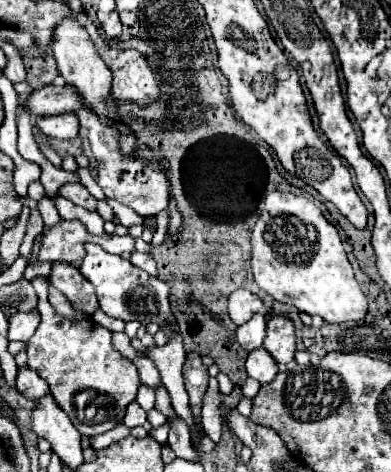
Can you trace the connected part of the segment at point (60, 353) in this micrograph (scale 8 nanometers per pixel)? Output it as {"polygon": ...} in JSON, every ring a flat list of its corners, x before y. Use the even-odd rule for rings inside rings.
{"polygon":[[35,278,31,284,39,294,41,322,27,342,27,364,49,384,55,402,69,414,73,426,83,436,95,436,113,430,123,422,125,410,135,400,141,384,135,364,113,348,111,332,91,318,59,318,59,314,55,314,47,302,49,284,45,278],[81,392,87,392,87,396,83,396,83,404,79,404]]}

